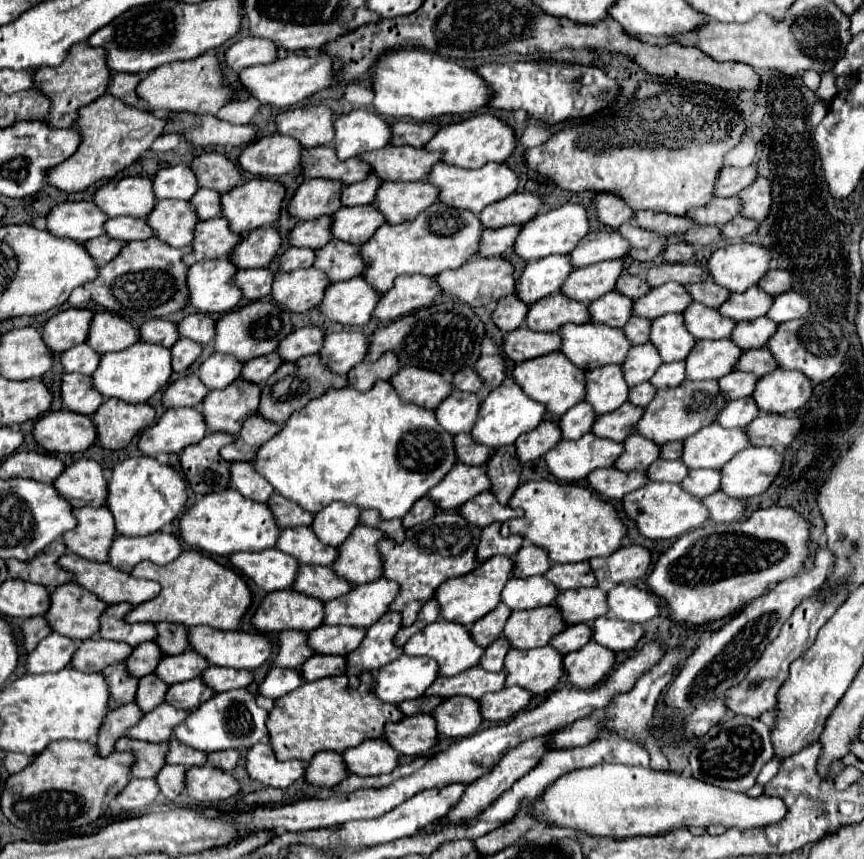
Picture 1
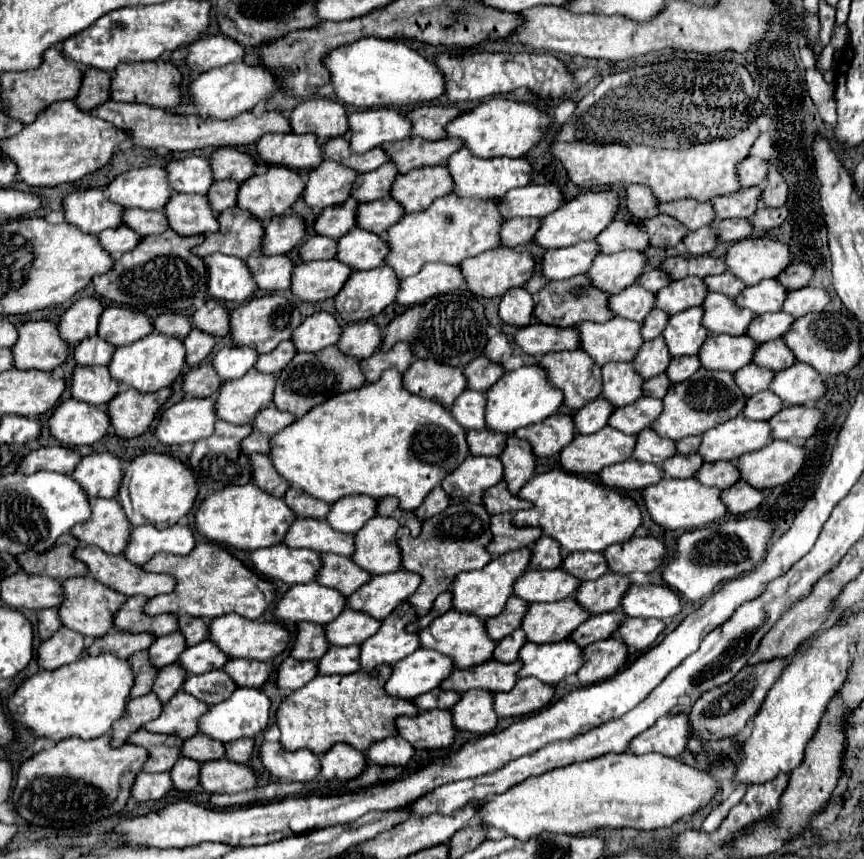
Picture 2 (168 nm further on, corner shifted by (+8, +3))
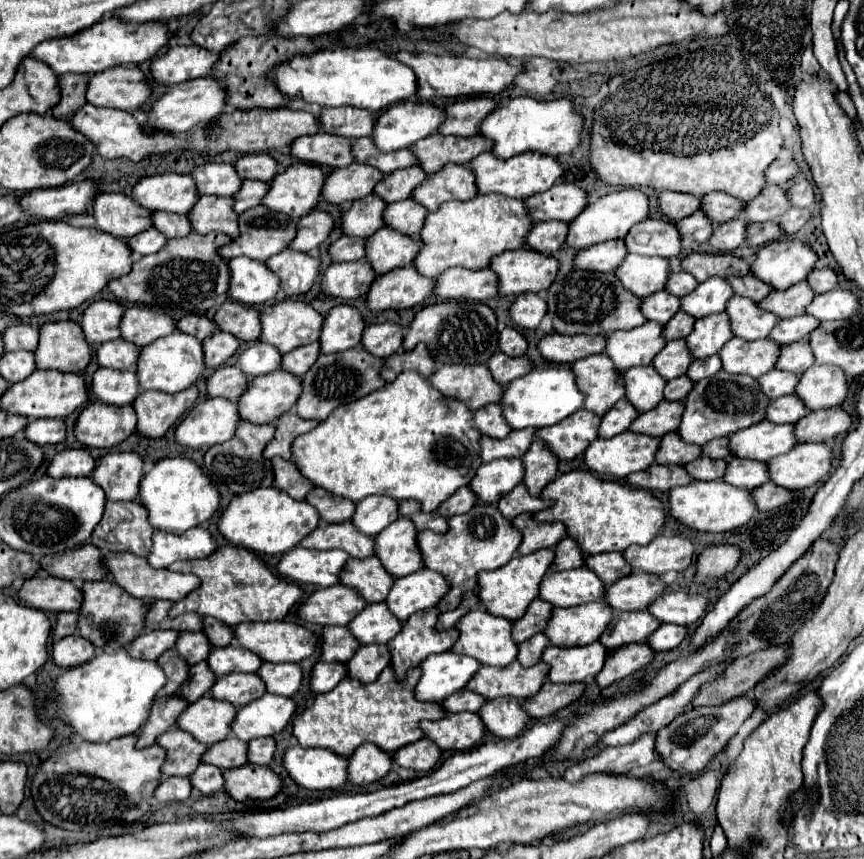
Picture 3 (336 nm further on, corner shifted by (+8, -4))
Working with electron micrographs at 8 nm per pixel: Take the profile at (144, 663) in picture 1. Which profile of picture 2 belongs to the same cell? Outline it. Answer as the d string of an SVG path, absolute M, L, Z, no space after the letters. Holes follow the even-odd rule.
M174 632L174 634L158 636L148 652L150 652L154 664L158 664L158 668L164 668L164 666L174 664L184 650L186 650L184 636L180 632Z

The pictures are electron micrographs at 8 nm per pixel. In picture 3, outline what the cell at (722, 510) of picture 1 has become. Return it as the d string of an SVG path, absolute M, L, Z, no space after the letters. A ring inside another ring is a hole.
M764 483L762 487L756 487L752 489L752 495L754 495L754 503L758 507L758 511L770 511L770 509L776 509L788 501L792 501L796 495L786 491L784 487L778 487L774 483Z

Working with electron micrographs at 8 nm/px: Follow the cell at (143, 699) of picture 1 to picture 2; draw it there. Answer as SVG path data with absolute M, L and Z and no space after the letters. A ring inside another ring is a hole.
M178 664L166 666L166 668L158 674L158 680L154 682L154 694L156 694L156 696L162 696L162 702L168 702L168 700L182 688L186 676L188 676L188 674L186 674Z

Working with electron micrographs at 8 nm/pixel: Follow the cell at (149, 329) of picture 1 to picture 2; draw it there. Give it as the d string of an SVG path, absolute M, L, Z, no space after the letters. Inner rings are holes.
M170 312L170 314L158 316L158 318L154 320L154 328L156 328L158 332L164 332L164 334L168 334L168 336L178 336L180 340L184 340L194 326L192 326L192 320L190 320L188 316Z

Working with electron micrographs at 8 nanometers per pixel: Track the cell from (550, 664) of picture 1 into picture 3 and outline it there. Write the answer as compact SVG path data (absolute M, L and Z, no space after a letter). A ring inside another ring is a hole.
M598 641L584 647L546 647L542 661L550 667L546 679L552 683L582 683L592 679L604 665L608 649Z

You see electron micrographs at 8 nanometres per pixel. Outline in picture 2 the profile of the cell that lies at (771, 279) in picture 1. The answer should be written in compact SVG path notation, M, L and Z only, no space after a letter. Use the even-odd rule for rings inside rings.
M792 264L786 272L782 272L782 276L778 280L782 280L782 284L786 284L786 288L790 290L798 290L804 288L810 278L814 276L814 268L810 264Z

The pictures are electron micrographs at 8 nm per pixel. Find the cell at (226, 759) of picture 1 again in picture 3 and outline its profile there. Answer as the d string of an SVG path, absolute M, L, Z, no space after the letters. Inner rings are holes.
M272 737L268 739L252 739L248 743L248 763L252 765L268 765L272 761L276 743Z

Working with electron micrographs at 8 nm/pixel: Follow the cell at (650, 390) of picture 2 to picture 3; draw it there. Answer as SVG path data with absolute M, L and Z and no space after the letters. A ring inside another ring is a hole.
M682 375L682 377L678 377L678 379L672 379L672 381L666 383L664 399L666 399L666 401L682 401L682 399L690 393L692 387L694 387L694 383L692 383L686 375Z

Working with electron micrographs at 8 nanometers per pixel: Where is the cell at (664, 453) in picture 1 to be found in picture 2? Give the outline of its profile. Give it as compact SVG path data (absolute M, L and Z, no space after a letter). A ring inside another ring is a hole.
M688 436L686 440L678 440L678 452L680 454L694 454L698 452L702 442L702 436Z

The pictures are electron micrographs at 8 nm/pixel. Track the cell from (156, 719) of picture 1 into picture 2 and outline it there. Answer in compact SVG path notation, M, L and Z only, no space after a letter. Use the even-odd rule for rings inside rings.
M180 690L170 702L166 702L162 716L146 724L146 730L176 734L176 736L182 736L184 740L192 738L198 734L198 720L208 712L208 708L210 706L206 702Z

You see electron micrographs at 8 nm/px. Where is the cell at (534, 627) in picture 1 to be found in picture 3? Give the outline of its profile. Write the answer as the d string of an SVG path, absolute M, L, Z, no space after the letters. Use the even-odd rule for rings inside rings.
M584 603L568 609L552 609L544 635L554 647L576 647L594 643L612 619L612 609L602 603Z

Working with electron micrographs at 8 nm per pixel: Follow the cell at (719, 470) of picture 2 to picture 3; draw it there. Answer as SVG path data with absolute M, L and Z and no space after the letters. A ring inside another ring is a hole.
M728 459L726 473L722 475L724 483L732 483L734 487L756 489L768 481L766 463L750 461L750 459Z

